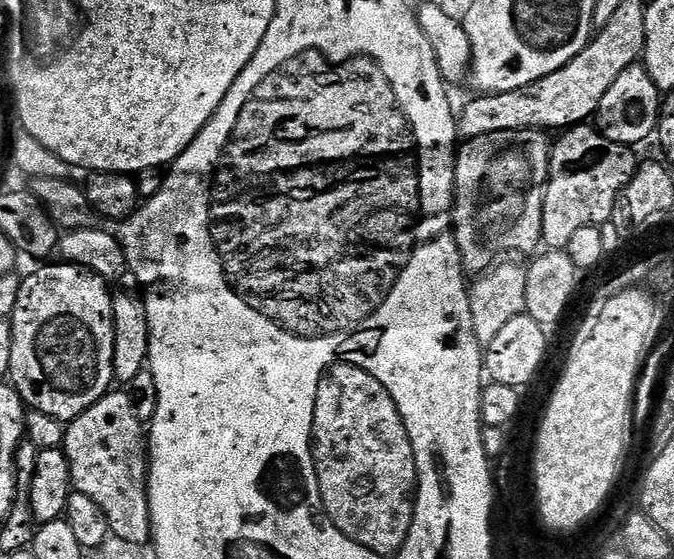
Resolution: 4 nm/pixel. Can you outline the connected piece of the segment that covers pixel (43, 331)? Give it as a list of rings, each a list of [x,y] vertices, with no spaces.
[[[57,263],[48,264],[21,279],[18,302],[14,302],[10,317],[12,345],[8,376],[11,387],[31,411],[61,422],[71,422],[113,387],[114,312],[109,285],[102,277],[76,264]]]

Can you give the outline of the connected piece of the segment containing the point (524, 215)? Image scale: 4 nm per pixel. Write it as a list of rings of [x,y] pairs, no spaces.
[[[540,130],[495,132],[463,141],[454,156],[452,170],[452,234],[461,252],[465,273],[479,274],[488,270],[497,258],[505,255],[502,244],[512,222],[534,222],[534,238],[543,234],[544,189],[548,184],[550,140]]]

